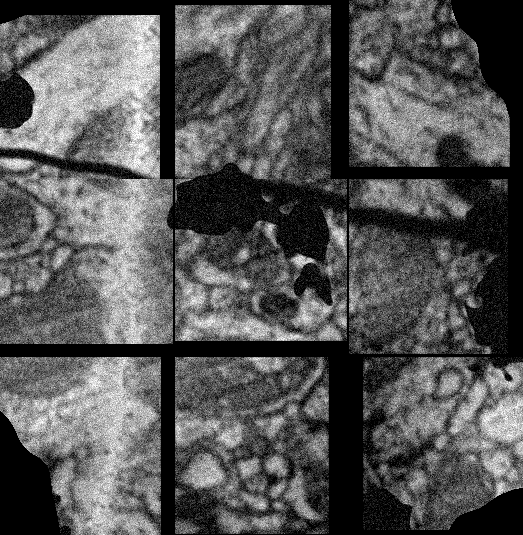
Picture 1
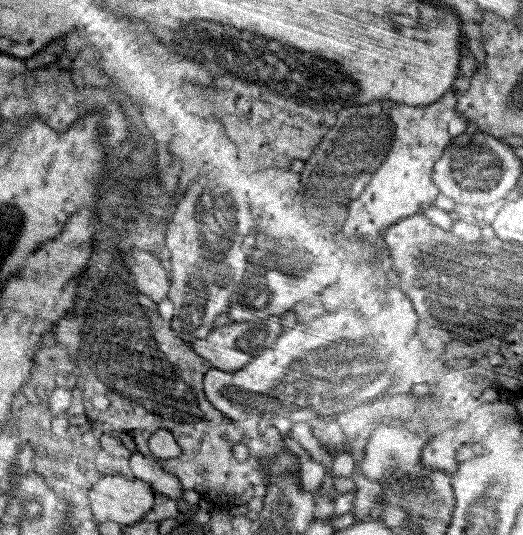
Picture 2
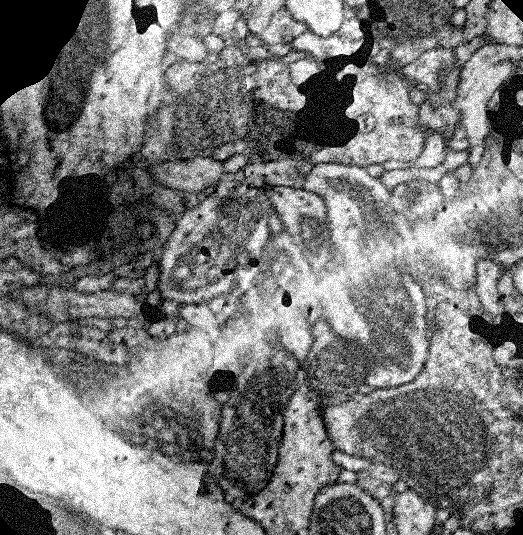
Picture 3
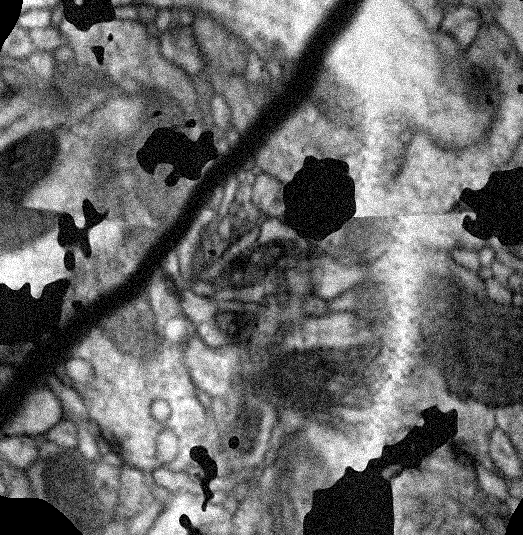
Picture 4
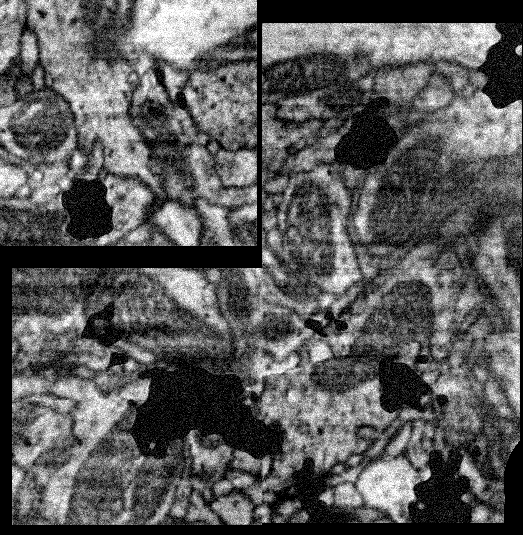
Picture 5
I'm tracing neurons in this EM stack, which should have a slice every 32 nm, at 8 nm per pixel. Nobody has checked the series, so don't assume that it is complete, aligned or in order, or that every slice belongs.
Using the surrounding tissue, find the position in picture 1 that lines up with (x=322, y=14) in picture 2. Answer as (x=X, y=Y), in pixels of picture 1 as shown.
(x=84, y=80)

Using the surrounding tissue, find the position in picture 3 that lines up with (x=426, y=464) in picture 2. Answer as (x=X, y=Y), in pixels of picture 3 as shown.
(x=488, y=253)

